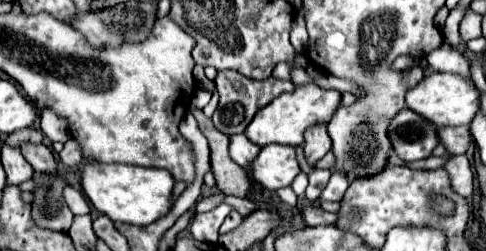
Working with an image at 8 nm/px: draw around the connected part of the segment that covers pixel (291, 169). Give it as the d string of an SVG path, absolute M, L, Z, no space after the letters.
M268 144L254 158L250 170L254 182L274 192L278 188L290 186L292 180L298 176L300 166L296 162L294 148L282 144Z

